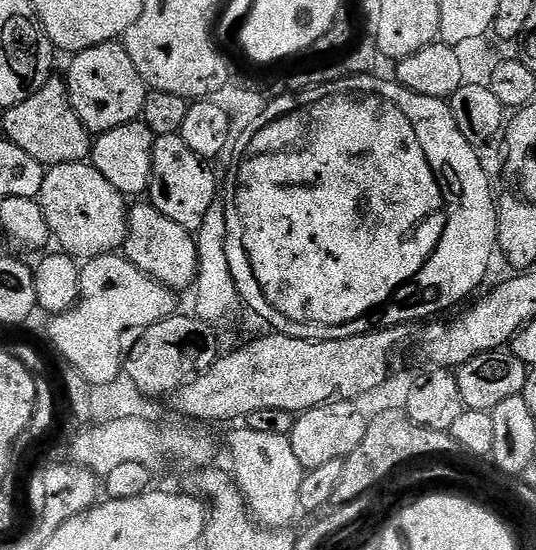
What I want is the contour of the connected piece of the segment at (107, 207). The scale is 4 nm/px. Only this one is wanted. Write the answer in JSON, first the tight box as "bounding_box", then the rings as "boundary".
{"bounding_box":[39,163,129,261],"boundary":[[[92,163],[52,165],[43,178],[39,203],[47,218],[50,237],[61,243],[58,245],[65,255],[87,261],[94,260],[97,256],[111,256],[124,249],[128,238],[129,216],[126,197],[119,190],[115,190],[115,186],[111,186],[111,182],[107,182],[107,178],[103,178],[103,174],[99,174],[99,170],[95,170]]]}

